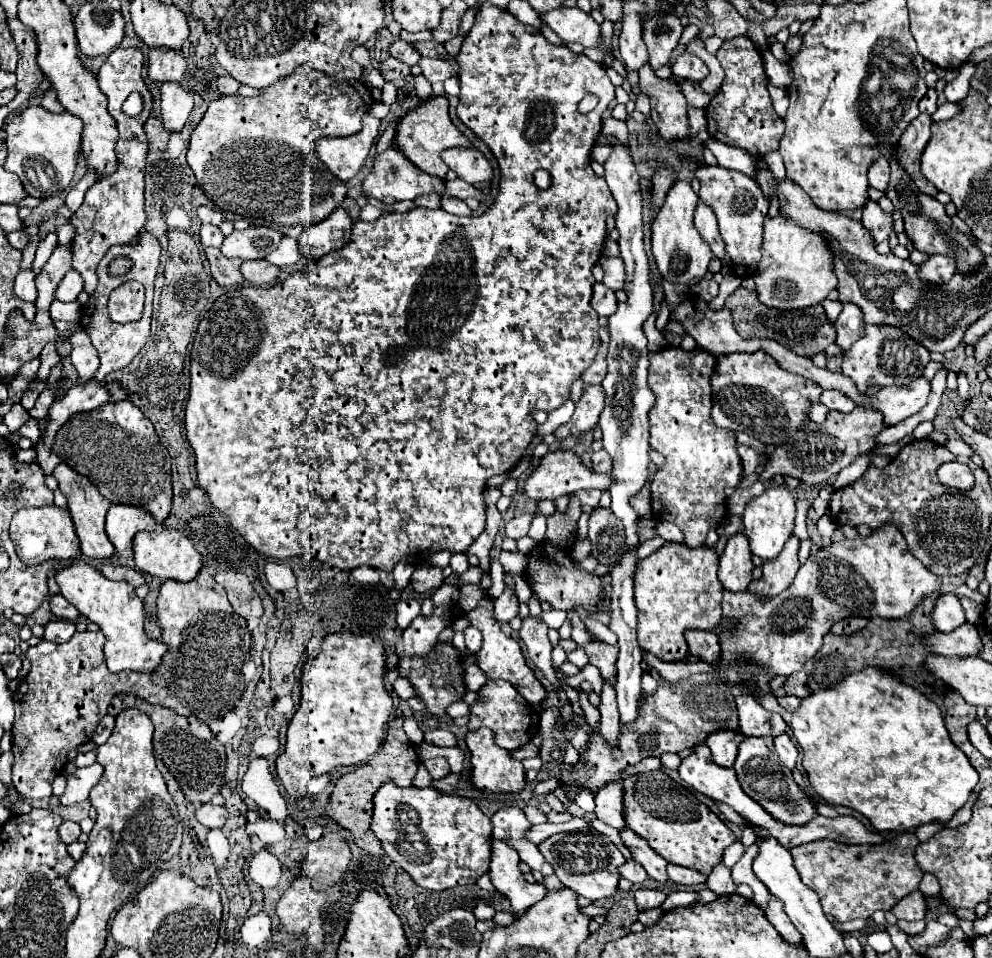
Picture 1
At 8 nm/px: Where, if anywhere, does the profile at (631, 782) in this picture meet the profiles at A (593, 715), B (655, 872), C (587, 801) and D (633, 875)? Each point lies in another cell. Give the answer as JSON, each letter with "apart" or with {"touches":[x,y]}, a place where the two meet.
{"A":"apart","B":{"touches":[647,843]},"C":"apart","D":"apart"}

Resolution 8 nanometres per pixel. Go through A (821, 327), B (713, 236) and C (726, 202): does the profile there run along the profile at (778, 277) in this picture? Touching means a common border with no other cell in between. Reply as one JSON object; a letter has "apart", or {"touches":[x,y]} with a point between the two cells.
{"A":{"touches":[782,309]},"B":"apart","C":{"touches":[761,246]}}

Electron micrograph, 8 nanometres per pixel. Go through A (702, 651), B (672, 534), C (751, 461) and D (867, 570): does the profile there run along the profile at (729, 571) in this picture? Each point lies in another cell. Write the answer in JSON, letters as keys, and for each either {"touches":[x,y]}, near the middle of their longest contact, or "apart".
{"A":"apart","B":"apart","C":"apart","D":{"touches":[735,592]}}

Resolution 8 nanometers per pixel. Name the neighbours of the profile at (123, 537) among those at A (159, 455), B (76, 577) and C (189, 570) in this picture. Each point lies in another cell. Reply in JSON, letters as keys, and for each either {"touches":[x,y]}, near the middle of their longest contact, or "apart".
{"A":{"touches":[140,507]},"B":"apart","C":{"touches":[140,532]}}

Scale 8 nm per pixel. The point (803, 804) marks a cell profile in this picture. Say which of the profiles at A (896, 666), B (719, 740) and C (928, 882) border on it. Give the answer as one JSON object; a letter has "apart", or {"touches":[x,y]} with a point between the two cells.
{"A":"apart","B":{"touches":[736,752]},"C":"apart"}

